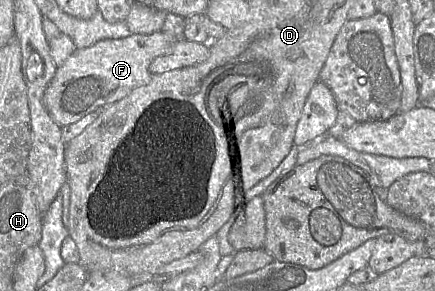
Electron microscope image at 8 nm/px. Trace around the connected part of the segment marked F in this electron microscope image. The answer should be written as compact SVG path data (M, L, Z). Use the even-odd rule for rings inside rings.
M163 30L152 34L131 34L120 39L105 39L94 45L75 50L56 69L48 84L43 104L52 119L61 127L75 123L101 106L108 106L150 82L149 65L158 56L165 54L180 37Z

